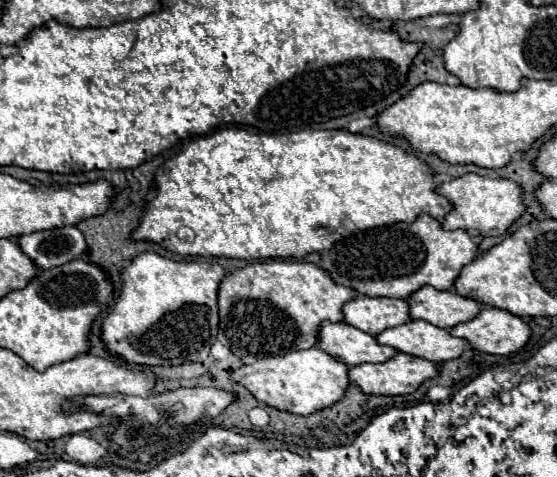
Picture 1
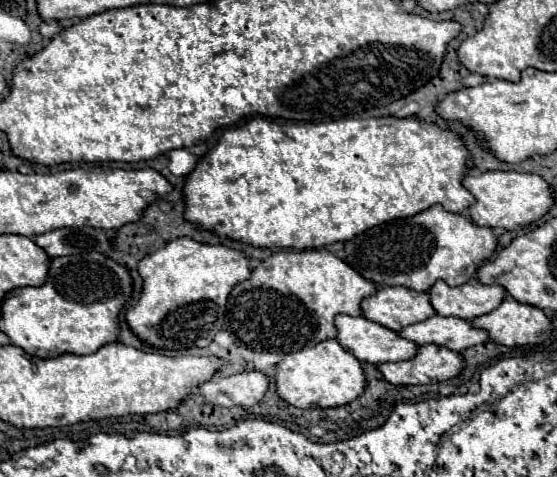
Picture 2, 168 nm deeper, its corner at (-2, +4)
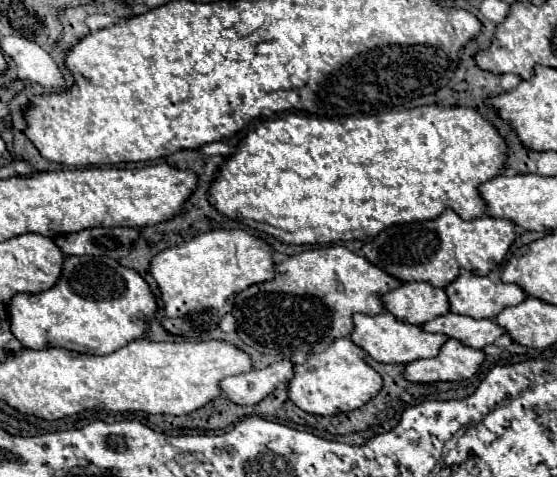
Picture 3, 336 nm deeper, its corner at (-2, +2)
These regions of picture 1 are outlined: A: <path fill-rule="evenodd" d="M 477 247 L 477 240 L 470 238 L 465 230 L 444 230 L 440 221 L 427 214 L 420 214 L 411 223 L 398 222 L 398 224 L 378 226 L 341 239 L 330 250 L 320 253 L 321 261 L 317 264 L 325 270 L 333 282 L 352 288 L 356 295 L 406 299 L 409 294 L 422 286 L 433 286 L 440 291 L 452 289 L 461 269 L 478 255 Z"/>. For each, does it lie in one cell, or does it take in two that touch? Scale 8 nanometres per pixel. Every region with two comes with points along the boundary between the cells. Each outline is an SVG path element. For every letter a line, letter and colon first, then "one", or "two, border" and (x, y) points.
A: one

